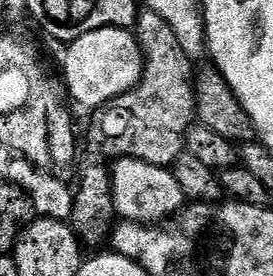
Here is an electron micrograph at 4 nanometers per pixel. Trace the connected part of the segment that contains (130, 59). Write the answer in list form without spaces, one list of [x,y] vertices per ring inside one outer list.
[[[120,28],[92,30],[73,41],[64,49],[64,85],[68,88],[67,96],[77,101],[87,111],[95,111],[110,99],[130,91],[140,82],[144,74],[144,52],[136,39],[135,32]]]

